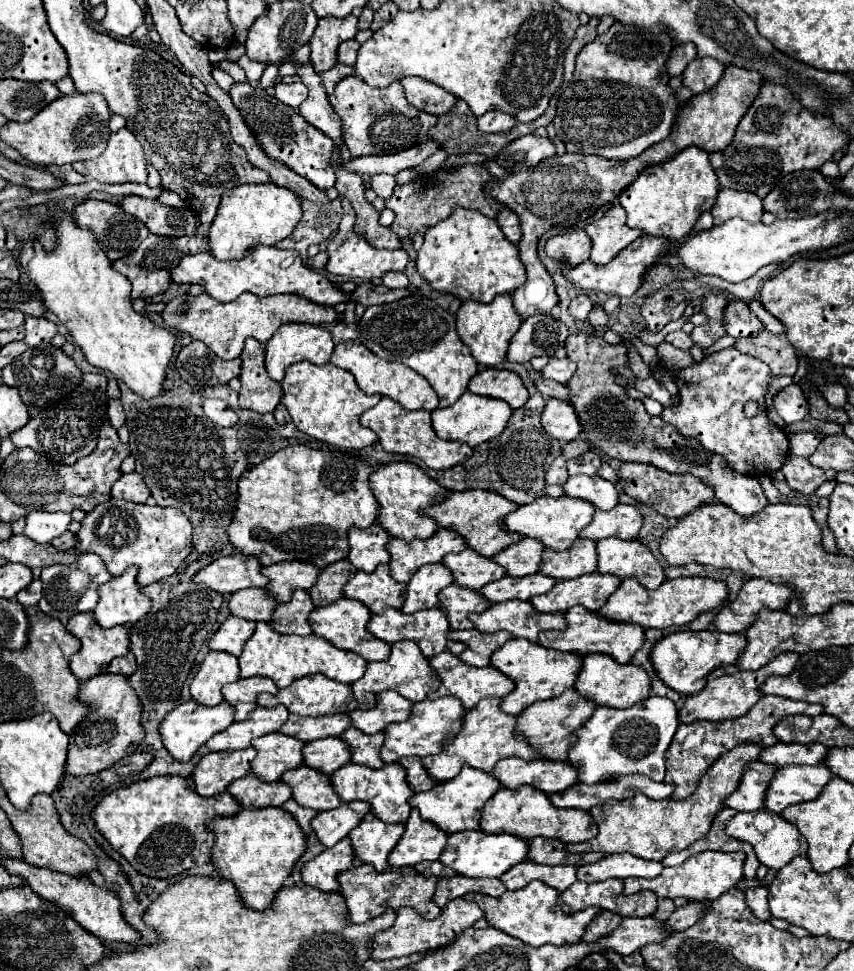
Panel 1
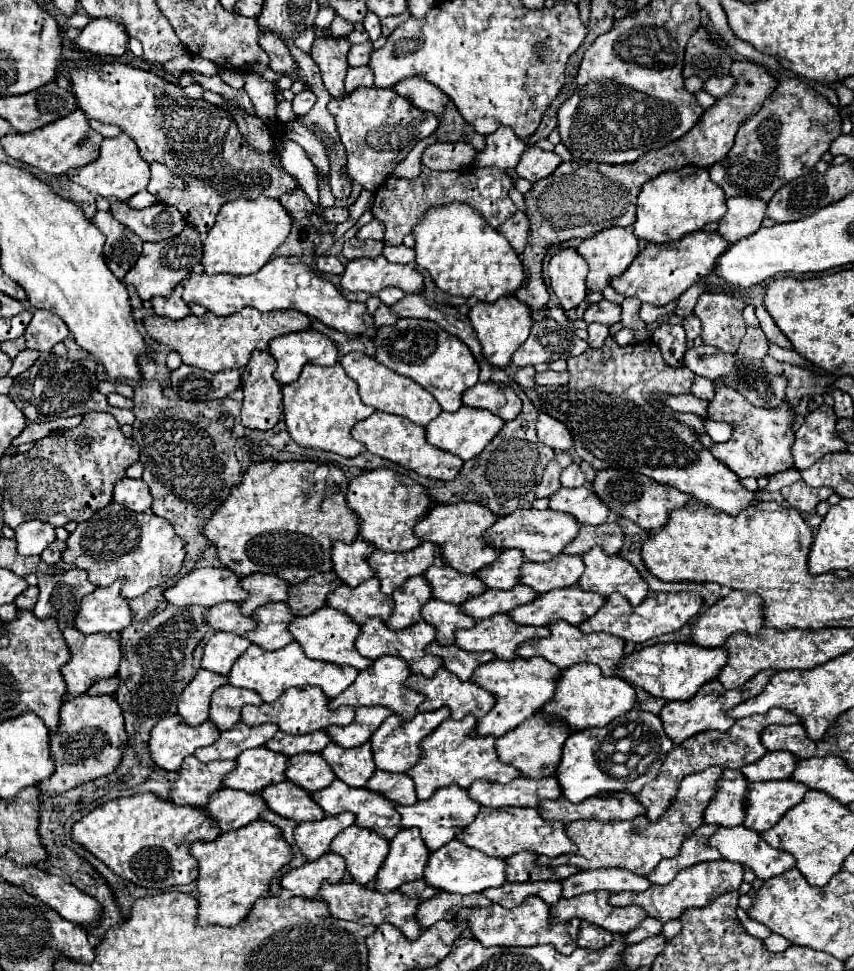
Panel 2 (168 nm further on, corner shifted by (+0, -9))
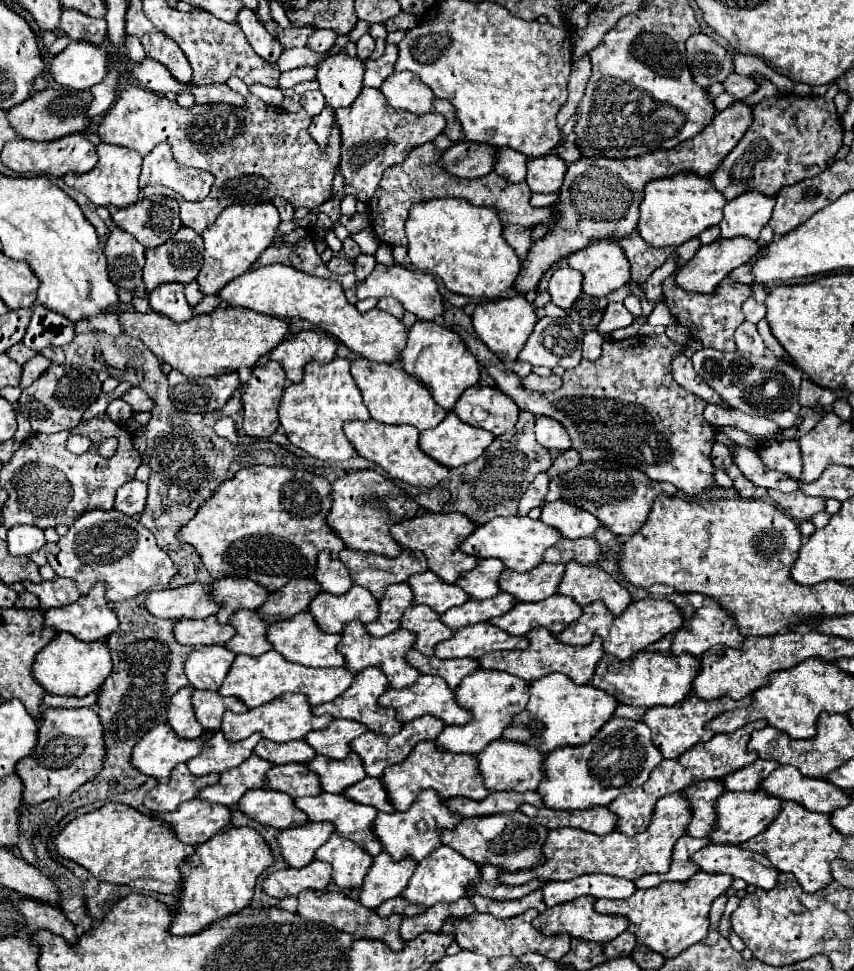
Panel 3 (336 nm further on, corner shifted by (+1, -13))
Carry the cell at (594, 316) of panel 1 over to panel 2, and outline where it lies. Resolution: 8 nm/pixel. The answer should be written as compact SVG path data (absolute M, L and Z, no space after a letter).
M591 323L591 325L587 327L587 333L589 333L589 339L587 339L589 347L591 347L591 349L597 349L597 347L601 347L603 341L609 337L609 327L607 327L607 325L601 325L601 323Z

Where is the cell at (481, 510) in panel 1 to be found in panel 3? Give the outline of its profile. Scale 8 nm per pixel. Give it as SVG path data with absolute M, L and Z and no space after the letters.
M420 513L412 521L402 521L390 529L392 537L410 551L422 551L428 559L430 571L434 571L444 583L454 583L462 573L478 565L478 557L460 551L462 541L474 533L476 523L462 513Z

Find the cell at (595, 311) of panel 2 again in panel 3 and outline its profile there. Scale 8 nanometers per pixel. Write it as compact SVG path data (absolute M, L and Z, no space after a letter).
M608 303L602 321L598 323L598 331L600 333L610 333L622 327L628 327L634 321L632 313L622 305L622 303Z

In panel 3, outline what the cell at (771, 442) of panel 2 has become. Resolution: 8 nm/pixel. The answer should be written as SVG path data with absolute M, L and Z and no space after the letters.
M796 439L766 441L766 443L758 445L754 451L766 469L780 471L792 479L800 479L802 455L800 455Z

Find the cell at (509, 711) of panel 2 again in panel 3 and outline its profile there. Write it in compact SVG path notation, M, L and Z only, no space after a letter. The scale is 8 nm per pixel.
M478 669L470 677L462 679L462 685L458 685L456 701L472 711L472 721L462 727L444 727L444 731L438 735L436 743L442 751L452 753L480 753L488 743L502 737L504 729L510 725L510 721L522 713L528 701L528 685L520 677L514 677L510 673L502 671L484 671Z

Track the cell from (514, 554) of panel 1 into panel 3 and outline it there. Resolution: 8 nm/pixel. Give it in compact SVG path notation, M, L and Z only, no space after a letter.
M480 559L478 565L458 577L456 585L460 585L472 599L488 599L500 593L498 577L504 571L504 563L500 559Z

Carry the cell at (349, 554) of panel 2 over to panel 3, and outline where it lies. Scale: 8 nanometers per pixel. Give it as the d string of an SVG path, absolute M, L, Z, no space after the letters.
M326 551L318 555L318 569L314 577L318 579L324 591L330 591L334 595L338 593L342 595L352 587L352 577L350 577L348 567L340 559L332 559L330 553Z

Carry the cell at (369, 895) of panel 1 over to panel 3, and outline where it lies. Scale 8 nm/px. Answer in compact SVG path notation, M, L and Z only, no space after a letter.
M308 889L306 893L302 891L298 895L298 913L310 921L322 921L326 925L336 927L338 931L352 933L356 939L370 937L370 939L386 941L390 945L390 949L394 949L394 951L400 951L406 945L400 939L400 923L404 919L402 915L394 913L388 917L380 917L374 909L366 909L364 905L358 905L358 899L352 899L338 891L314 891L314 889Z

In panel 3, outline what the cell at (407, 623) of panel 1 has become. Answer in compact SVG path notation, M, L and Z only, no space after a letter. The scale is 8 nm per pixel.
M352 621L342 631L342 641L338 645L338 651L346 657L346 669L350 669L352 673L358 673L358 671L374 665L386 673L386 677L390 679L390 687L402 689L402 687L414 685L414 681L418 681L418 677L420 677L420 671L416 667L408 665L408 661L406 661L406 653L414 647L414 641L416 641L416 633L410 633L406 629L396 629L394 633L378 639L366 631L366 625L362 621Z

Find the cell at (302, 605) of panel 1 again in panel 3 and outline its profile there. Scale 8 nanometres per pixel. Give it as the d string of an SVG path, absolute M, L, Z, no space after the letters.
M240 609L230 619L230 625L238 627L238 633L226 643L230 651L244 655L262 655L272 649L272 643L266 637L268 623L256 611Z

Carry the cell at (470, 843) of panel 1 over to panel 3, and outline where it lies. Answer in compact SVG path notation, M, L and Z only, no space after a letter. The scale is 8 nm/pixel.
M442 845L434 853L430 853L426 859L422 859L418 863L418 869L416 869L414 877L410 879L408 887L404 889L402 897L406 897L412 903L426 905L426 907L434 905L438 901L454 903L454 901L458 901L460 897L466 895L468 887L472 887L474 883L480 881L480 875L482 875L482 865L478 865L478 863L462 857L458 851Z

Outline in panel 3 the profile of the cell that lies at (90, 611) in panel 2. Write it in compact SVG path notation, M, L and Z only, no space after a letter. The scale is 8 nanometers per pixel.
M98 583L88 595L82 595L78 601L48 609L44 613L44 623L58 633L72 633L80 641L108 639L114 629L118 629L118 617L106 601L106 585Z

